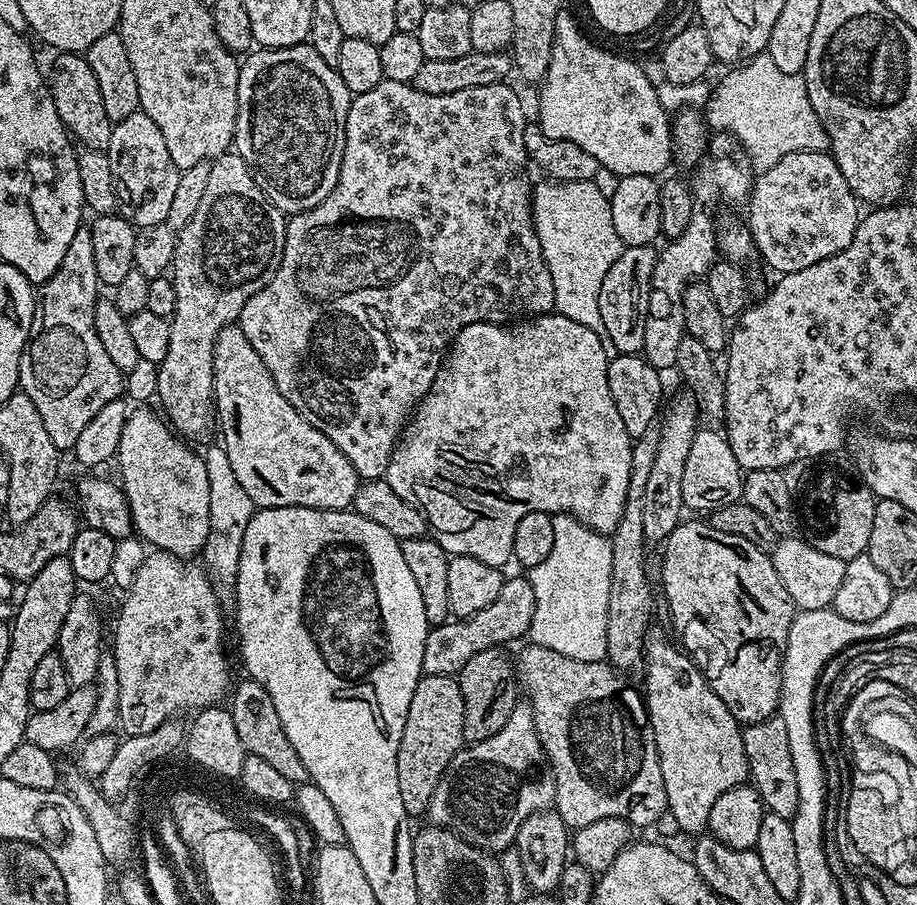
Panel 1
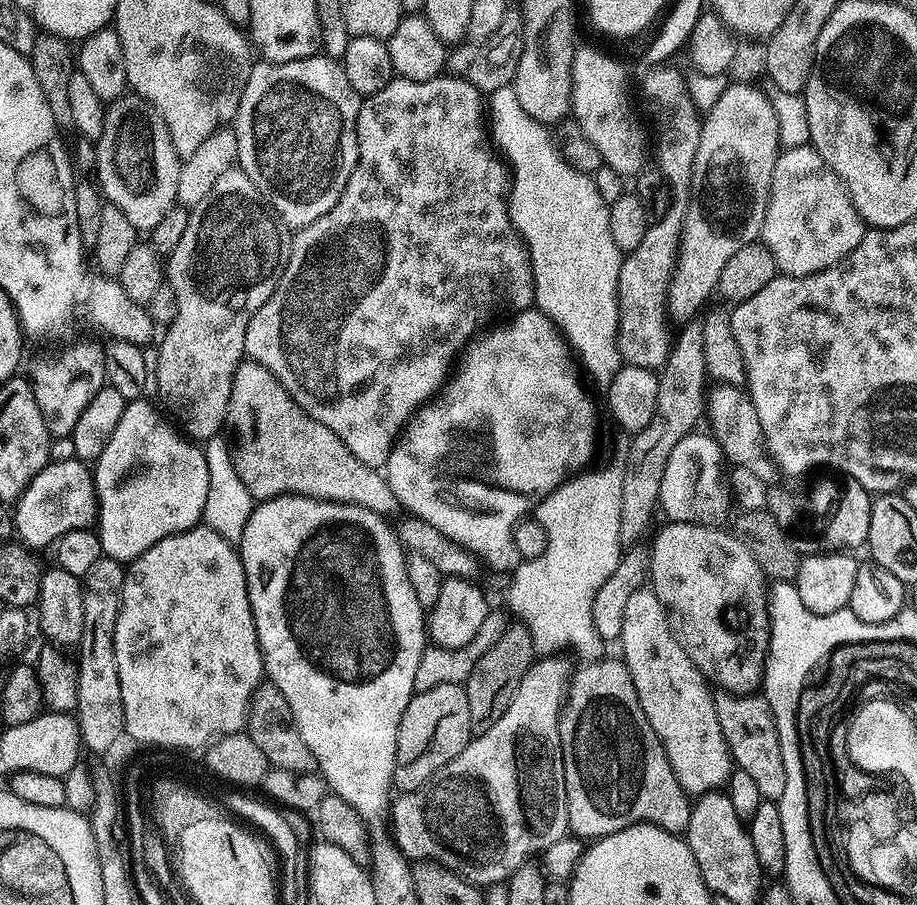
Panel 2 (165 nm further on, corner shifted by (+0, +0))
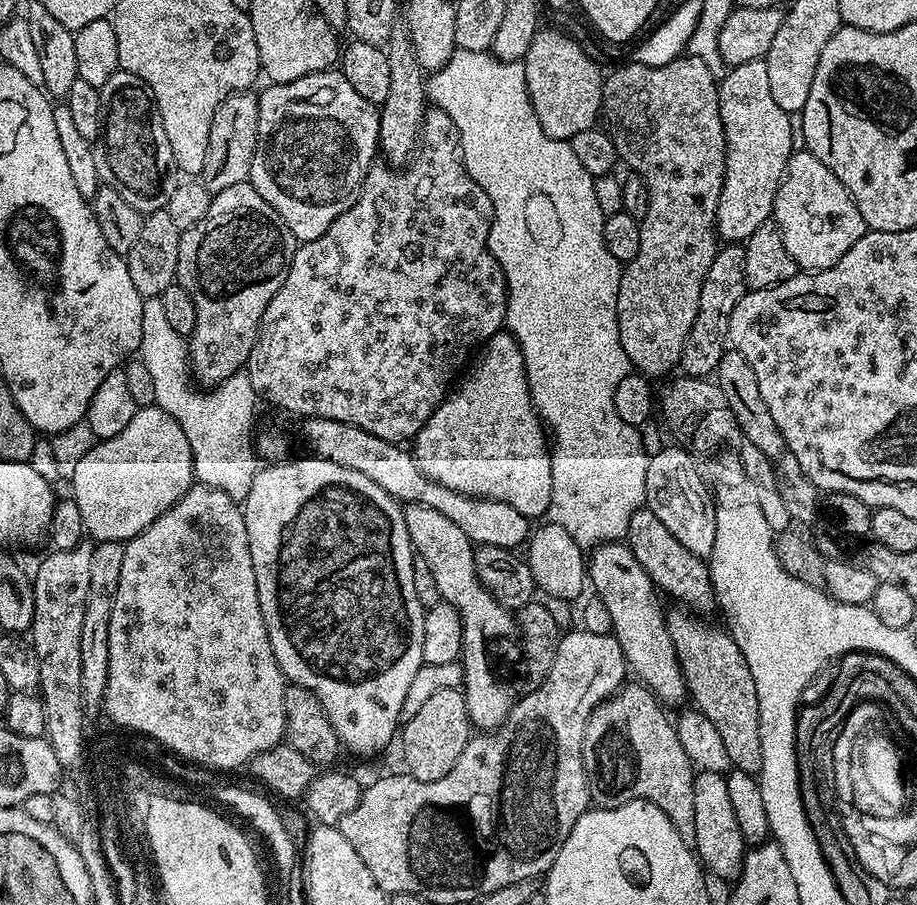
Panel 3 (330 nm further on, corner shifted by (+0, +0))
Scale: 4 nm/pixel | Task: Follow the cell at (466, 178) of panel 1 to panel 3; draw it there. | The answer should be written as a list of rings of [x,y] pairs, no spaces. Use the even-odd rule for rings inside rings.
[[[435,106],[429,107],[424,114],[422,147],[411,163],[403,170],[397,170],[387,162],[373,163],[372,169],[364,179],[364,189],[360,191],[358,202],[354,202],[350,210],[338,214],[338,218],[330,222],[330,230],[326,230],[326,234],[303,241],[297,247],[290,262],[290,270],[286,274],[286,282],[282,282],[282,290],[278,290],[278,294],[270,298],[270,306],[266,306],[266,314],[262,314],[256,341],[246,365],[257,397],[261,401],[269,400],[274,407],[281,408],[284,412],[293,412],[294,415],[300,416],[299,418],[332,418],[334,422],[358,426],[391,444],[403,445],[411,441],[418,434],[418,430],[426,426],[430,414],[434,414],[436,407],[444,401],[450,388],[448,380],[455,381],[461,369],[469,363],[473,353],[505,327],[508,287],[502,274],[502,266],[498,266],[494,254],[488,249],[491,225],[492,203],[486,190],[482,190],[482,186],[478,186],[478,182],[470,178],[464,159],[460,157],[459,130],[454,126],[450,114]]]

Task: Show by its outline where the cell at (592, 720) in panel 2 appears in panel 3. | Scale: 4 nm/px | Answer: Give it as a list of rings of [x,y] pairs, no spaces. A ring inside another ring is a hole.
[[[628,682],[621,687],[620,691],[611,696],[610,699],[602,701],[590,714],[590,718],[586,722],[586,734],[582,738],[582,766],[585,770],[586,782],[588,783],[589,801],[597,808],[617,808],[631,800],[648,800],[654,806],[658,806],[658,810],[662,810],[666,814],[666,818],[670,818],[670,822],[674,826],[674,830],[678,830],[678,838],[682,838],[682,842],[686,842],[686,846],[691,849],[696,847],[696,839],[694,838],[694,778],[696,772],[694,765],[687,756],[686,751],[682,748],[682,743],[678,740],[675,723],[666,713],[665,705],[657,700],[654,693],[639,682]]]

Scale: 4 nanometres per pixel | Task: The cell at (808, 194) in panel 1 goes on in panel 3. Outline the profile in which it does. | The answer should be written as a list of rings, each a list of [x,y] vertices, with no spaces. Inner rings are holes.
[[[807,150],[793,152],[789,158],[788,169],[776,191],[771,219],[778,226],[782,242],[786,242],[786,251],[794,258],[797,269],[809,272],[821,272],[834,266],[870,228],[846,186],[826,170],[824,161],[814,158]]]

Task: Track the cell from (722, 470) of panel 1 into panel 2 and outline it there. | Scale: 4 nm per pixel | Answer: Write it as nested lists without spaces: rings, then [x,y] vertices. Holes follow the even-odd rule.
[[[694,430],[682,438],[682,442],[670,450],[666,474],[662,474],[659,511],[665,512],[673,524],[701,524],[711,528],[727,525],[728,511],[733,510],[734,501],[726,479],[726,468],[724,470],[725,460],[713,435],[703,436],[700,430]]]

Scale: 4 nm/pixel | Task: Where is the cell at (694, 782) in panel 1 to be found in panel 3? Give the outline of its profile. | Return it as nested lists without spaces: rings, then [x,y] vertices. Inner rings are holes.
[[[613,542],[594,548],[587,557],[587,579],[595,595],[610,610],[611,635],[622,646],[625,665],[637,681],[655,694],[665,706],[680,704],[688,696],[684,672],[670,642],[670,630],[665,609],[660,609],[661,597],[652,580],[642,570],[638,558],[628,549],[627,543]]]

